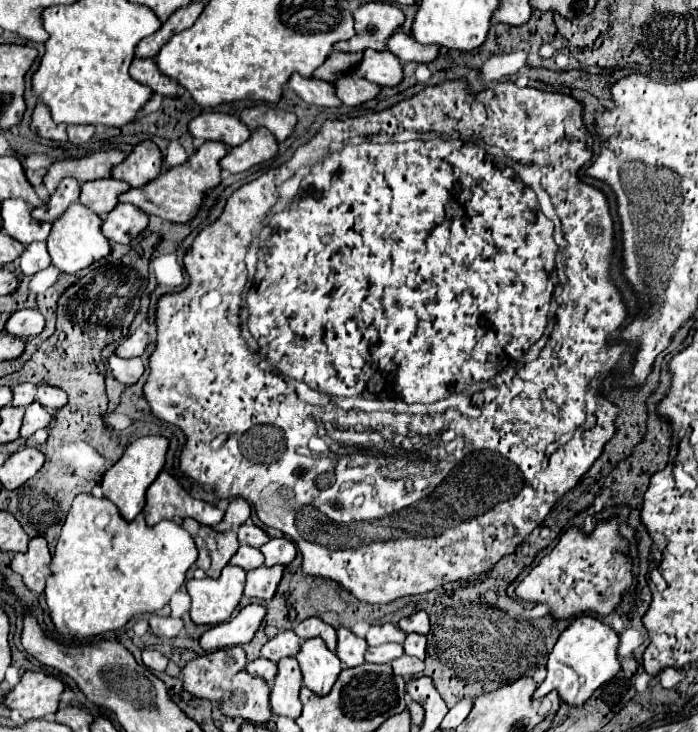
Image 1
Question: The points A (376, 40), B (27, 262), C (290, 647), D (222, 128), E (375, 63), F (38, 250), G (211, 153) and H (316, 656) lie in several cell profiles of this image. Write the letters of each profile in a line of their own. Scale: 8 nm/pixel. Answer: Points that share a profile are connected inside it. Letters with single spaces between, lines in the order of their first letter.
A
B F
C
D
E
G
H

